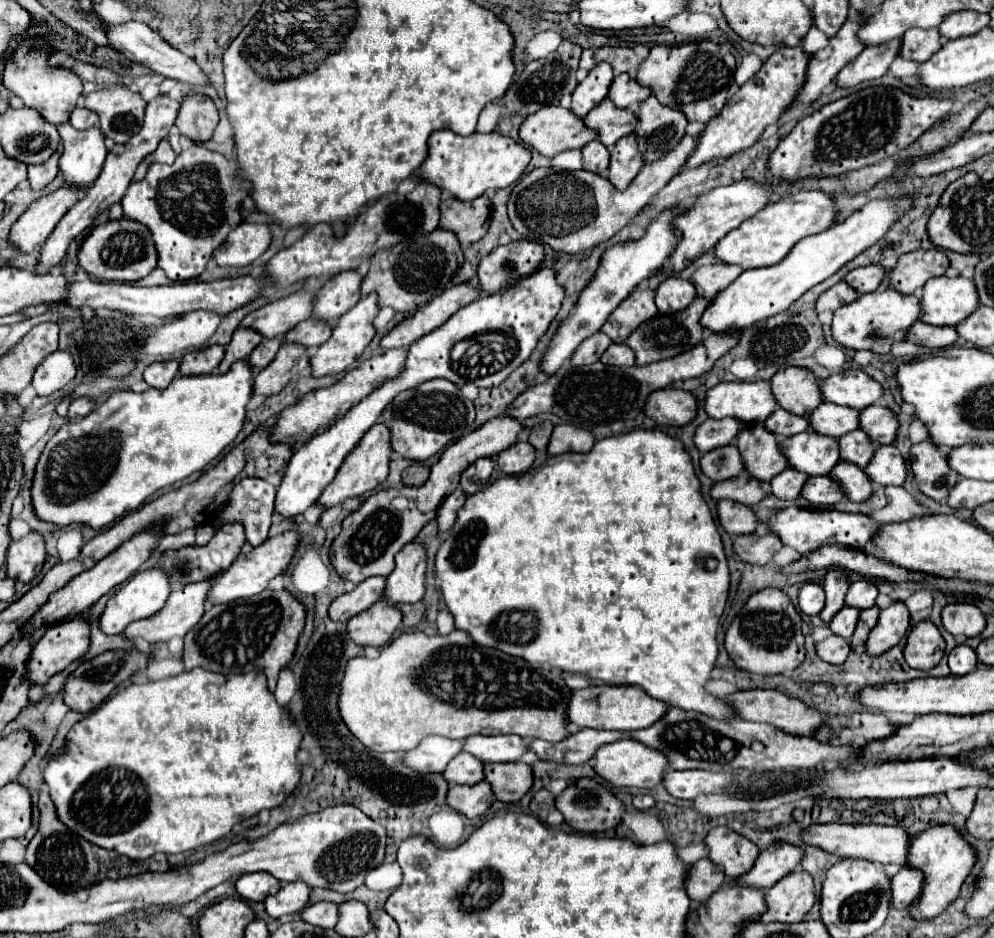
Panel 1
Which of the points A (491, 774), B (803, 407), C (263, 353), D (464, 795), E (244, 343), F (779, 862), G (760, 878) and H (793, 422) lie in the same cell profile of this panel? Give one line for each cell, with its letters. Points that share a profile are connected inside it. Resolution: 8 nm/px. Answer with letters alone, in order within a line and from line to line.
A
B
C
D
E
F G
H

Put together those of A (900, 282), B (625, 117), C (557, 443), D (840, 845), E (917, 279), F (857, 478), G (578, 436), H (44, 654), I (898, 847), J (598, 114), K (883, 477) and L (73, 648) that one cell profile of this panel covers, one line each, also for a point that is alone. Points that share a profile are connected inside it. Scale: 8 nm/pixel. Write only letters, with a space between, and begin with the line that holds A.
A E
B J
C G
D I
F
H L
K

